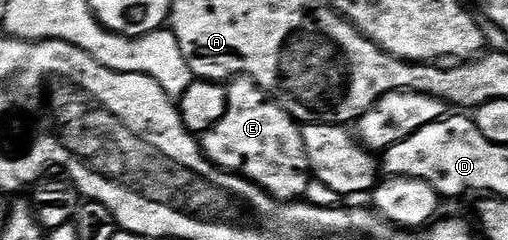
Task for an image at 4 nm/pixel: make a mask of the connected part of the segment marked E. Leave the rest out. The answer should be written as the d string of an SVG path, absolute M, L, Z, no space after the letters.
M237 78L228 85L227 108L215 127L200 137L201 149L210 162L258 184L276 200L302 199L311 179L301 137L302 125L254 80Z

